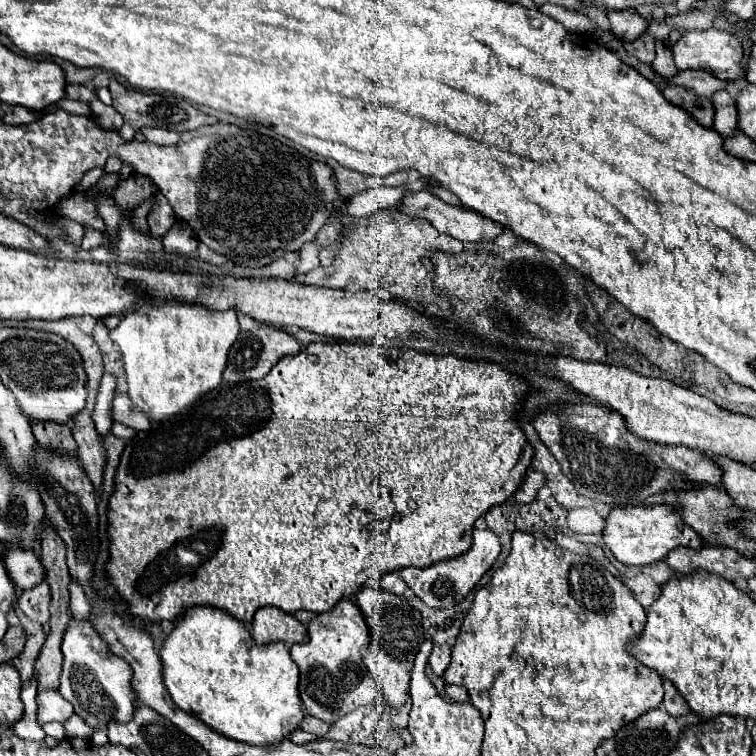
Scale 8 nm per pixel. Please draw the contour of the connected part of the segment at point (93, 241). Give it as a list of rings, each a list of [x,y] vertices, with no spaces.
[[[84,226],[86,229],[86,234],[82,239],[81,248],[85,251],[90,251],[94,248],[100,247],[103,245],[103,234],[99,231],[96,231],[92,228]]]

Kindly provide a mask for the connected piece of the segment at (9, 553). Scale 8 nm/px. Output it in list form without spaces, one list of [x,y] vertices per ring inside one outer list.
[[[7,548],[3,556],[7,574],[19,590],[29,590],[43,580],[41,560],[35,552],[23,552],[19,548]]]

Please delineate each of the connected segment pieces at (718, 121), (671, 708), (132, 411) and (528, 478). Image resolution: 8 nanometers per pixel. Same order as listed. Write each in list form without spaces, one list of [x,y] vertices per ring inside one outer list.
[[[719,90],[719,94],[713,94],[711,102],[715,106],[713,130],[717,130],[721,136],[729,136],[737,128],[735,98],[727,90]]]
[[[663,680],[663,690],[665,690],[665,696],[663,696],[663,706],[665,710],[671,714],[671,716],[685,716],[689,712],[689,706],[687,702],[681,698],[681,694],[675,690],[675,686],[667,680]]]
[[[115,392],[113,420],[121,422],[121,424],[125,424],[125,426],[129,426],[133,430],[149,430],[149,418],[143,412],[139,412],[139,408],[123,392]]]
[[[529,470],[529,472],[525,474],[521,486],[519,486],[517,492],[515,492],[515,500],[517,500],[517,502],[523,502],[523,504],[533,502],[537,490],[539,490],[543,484],[545,484],[545,476],[543,476],[541,472]]]

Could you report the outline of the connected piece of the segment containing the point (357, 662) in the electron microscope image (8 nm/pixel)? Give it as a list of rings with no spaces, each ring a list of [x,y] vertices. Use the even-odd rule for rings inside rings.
[[[341,600],[331,612],[317,614],[307,630],[309,642],[293,644],[289,650],[301,672],[301,700],[307,714],[331,725],[355,708],[371,704],[379,696],[379,682],[375,682],[375,676],[367,670],[363,662],[369,650],[369,628],[355,602]]]

